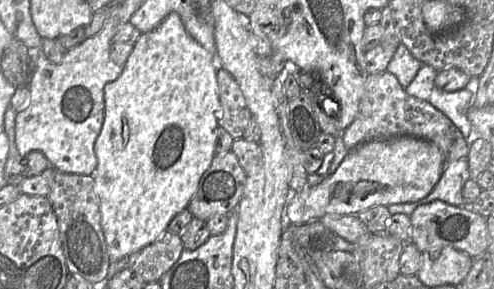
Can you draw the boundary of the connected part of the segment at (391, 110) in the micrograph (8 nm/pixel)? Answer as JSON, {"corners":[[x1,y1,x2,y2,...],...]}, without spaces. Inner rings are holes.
{"corners":[[387,70,369,74,357,116,342,135,343,142,349,150,375,139,396,136,425,139,437,145,445,164,466,158,469,152,468,143,455,124,429,102,408,95,397,77]]}

